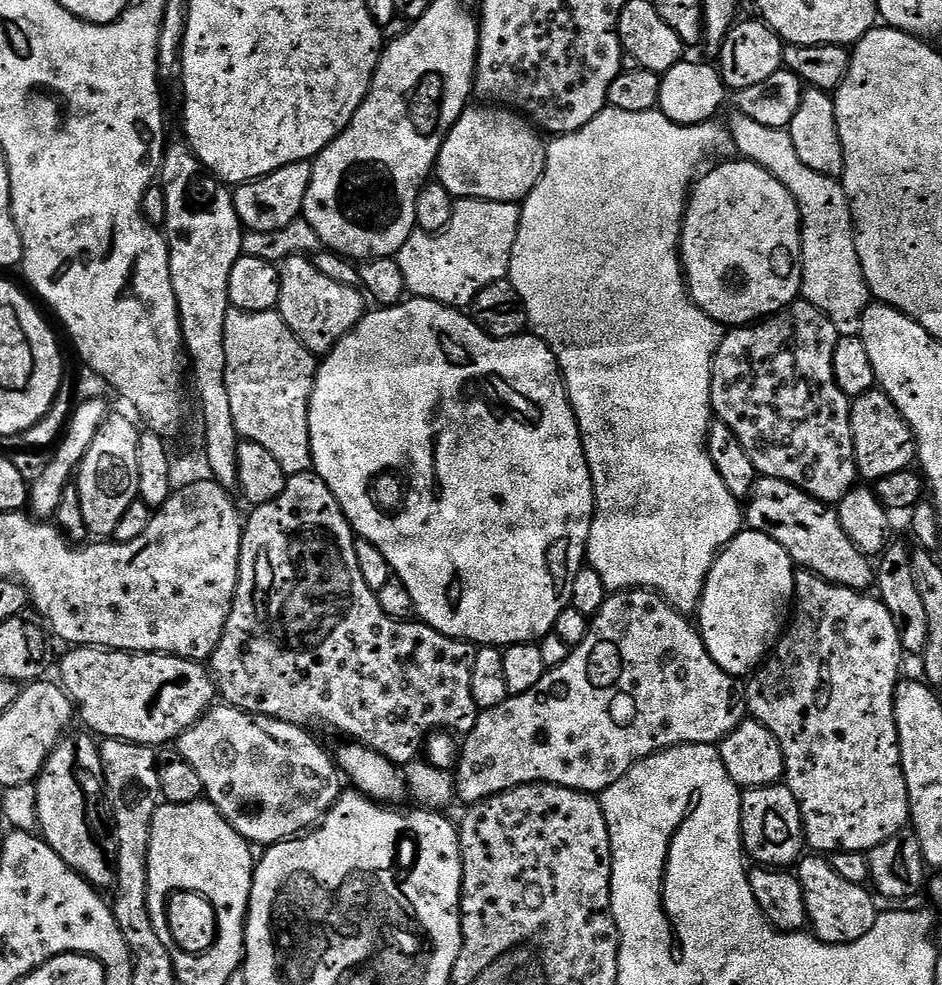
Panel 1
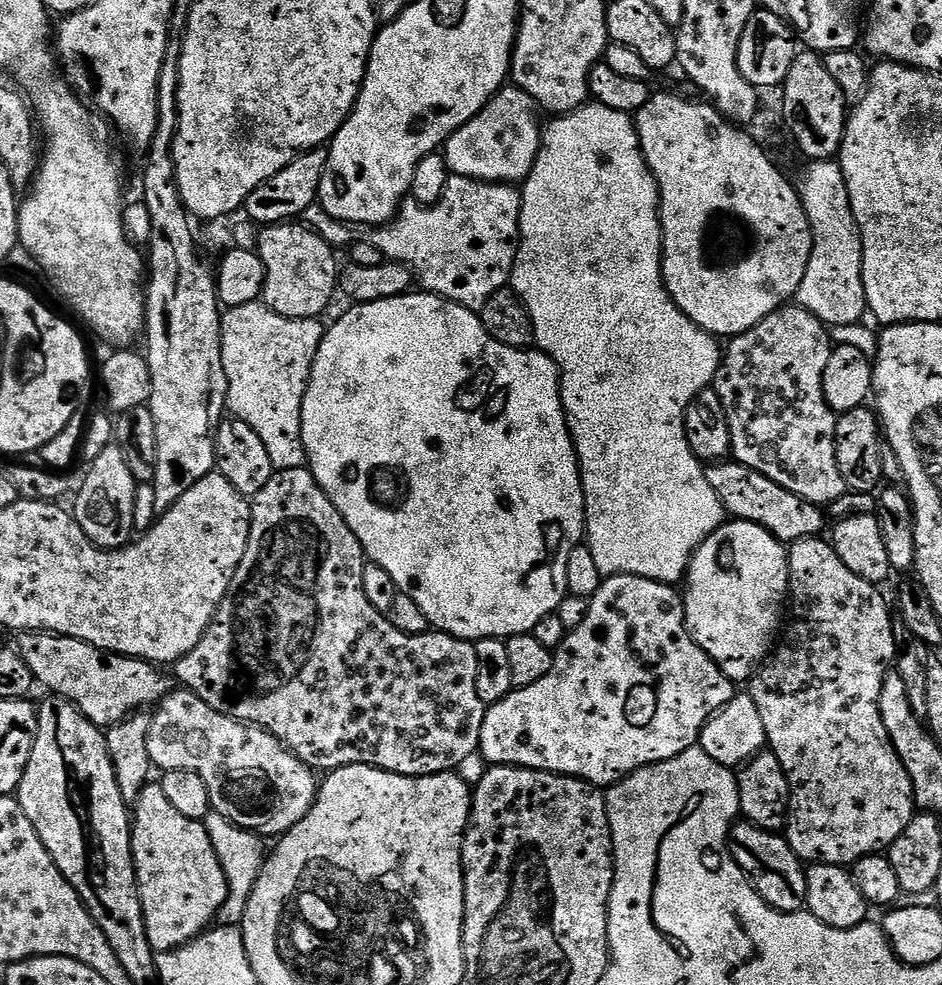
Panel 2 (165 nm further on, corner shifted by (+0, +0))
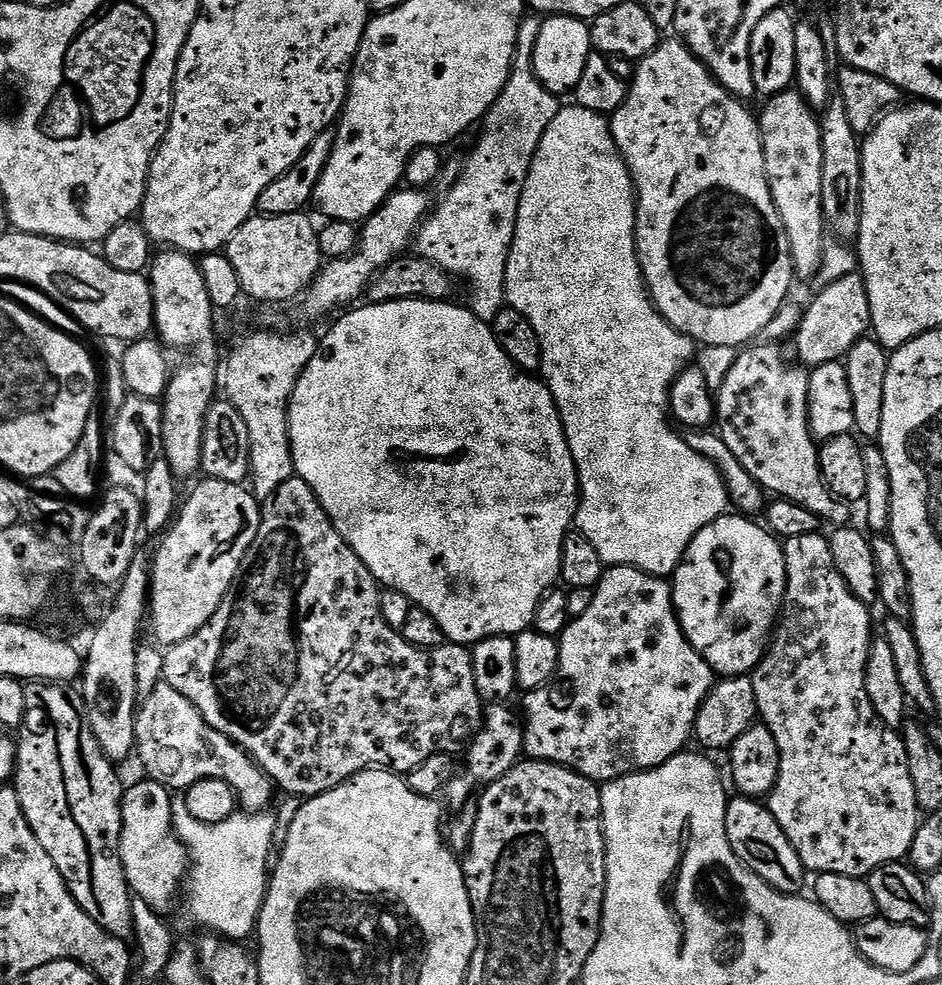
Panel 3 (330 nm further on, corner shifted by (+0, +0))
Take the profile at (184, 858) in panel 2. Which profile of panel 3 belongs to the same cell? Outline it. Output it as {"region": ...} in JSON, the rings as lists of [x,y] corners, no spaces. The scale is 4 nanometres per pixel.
{"region":[[[141,778],[124,789],[122,830],[120,831],[120,861],[128,879],[128,887],[137,900],[146,902],[164,914],[172,904],[176,891],[181,891],[189,870],[188,849],[173,832],[172,802],[174,796],[157,780]]]}

